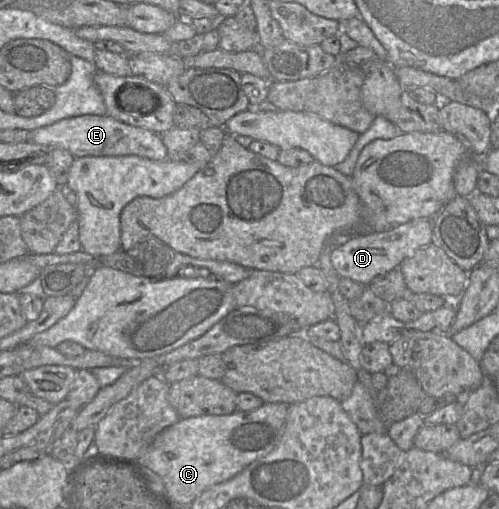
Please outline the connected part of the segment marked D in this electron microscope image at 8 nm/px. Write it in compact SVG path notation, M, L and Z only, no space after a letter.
M418 218L407 223L401 224L393 229L379 233L363 233L353 236L344 244L338 246L331 252L331 263L340 277L349 278L364 286L368 286L373 279L381 274L387 273L400 266L401 262L413 256L420 248L432 242L432 221L431 219Z

